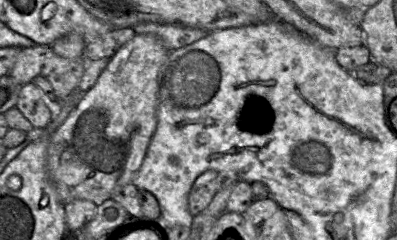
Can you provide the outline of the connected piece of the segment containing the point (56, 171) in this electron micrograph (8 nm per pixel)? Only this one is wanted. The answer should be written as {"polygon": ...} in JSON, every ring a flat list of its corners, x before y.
{"polygon":[[136,34,110,59,95,85,83,93,62,124,52,130,48,146,48,171,64,202,83,199,97,206,115,189,131,183,141,167,157,126,159,89,169,51,154,36]]}

